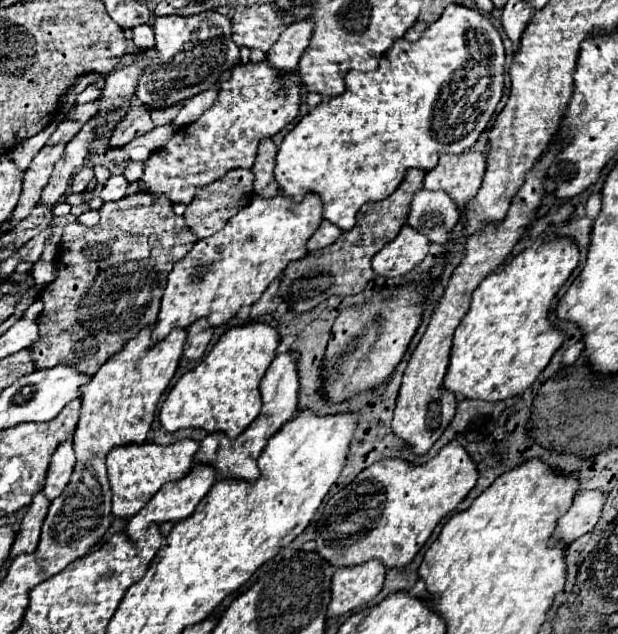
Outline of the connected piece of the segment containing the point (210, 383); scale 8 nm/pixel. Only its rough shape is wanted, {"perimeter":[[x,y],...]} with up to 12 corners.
{"perimeter":[[231,327],[169,391],[163,429],[239,437],[279,333]]}

